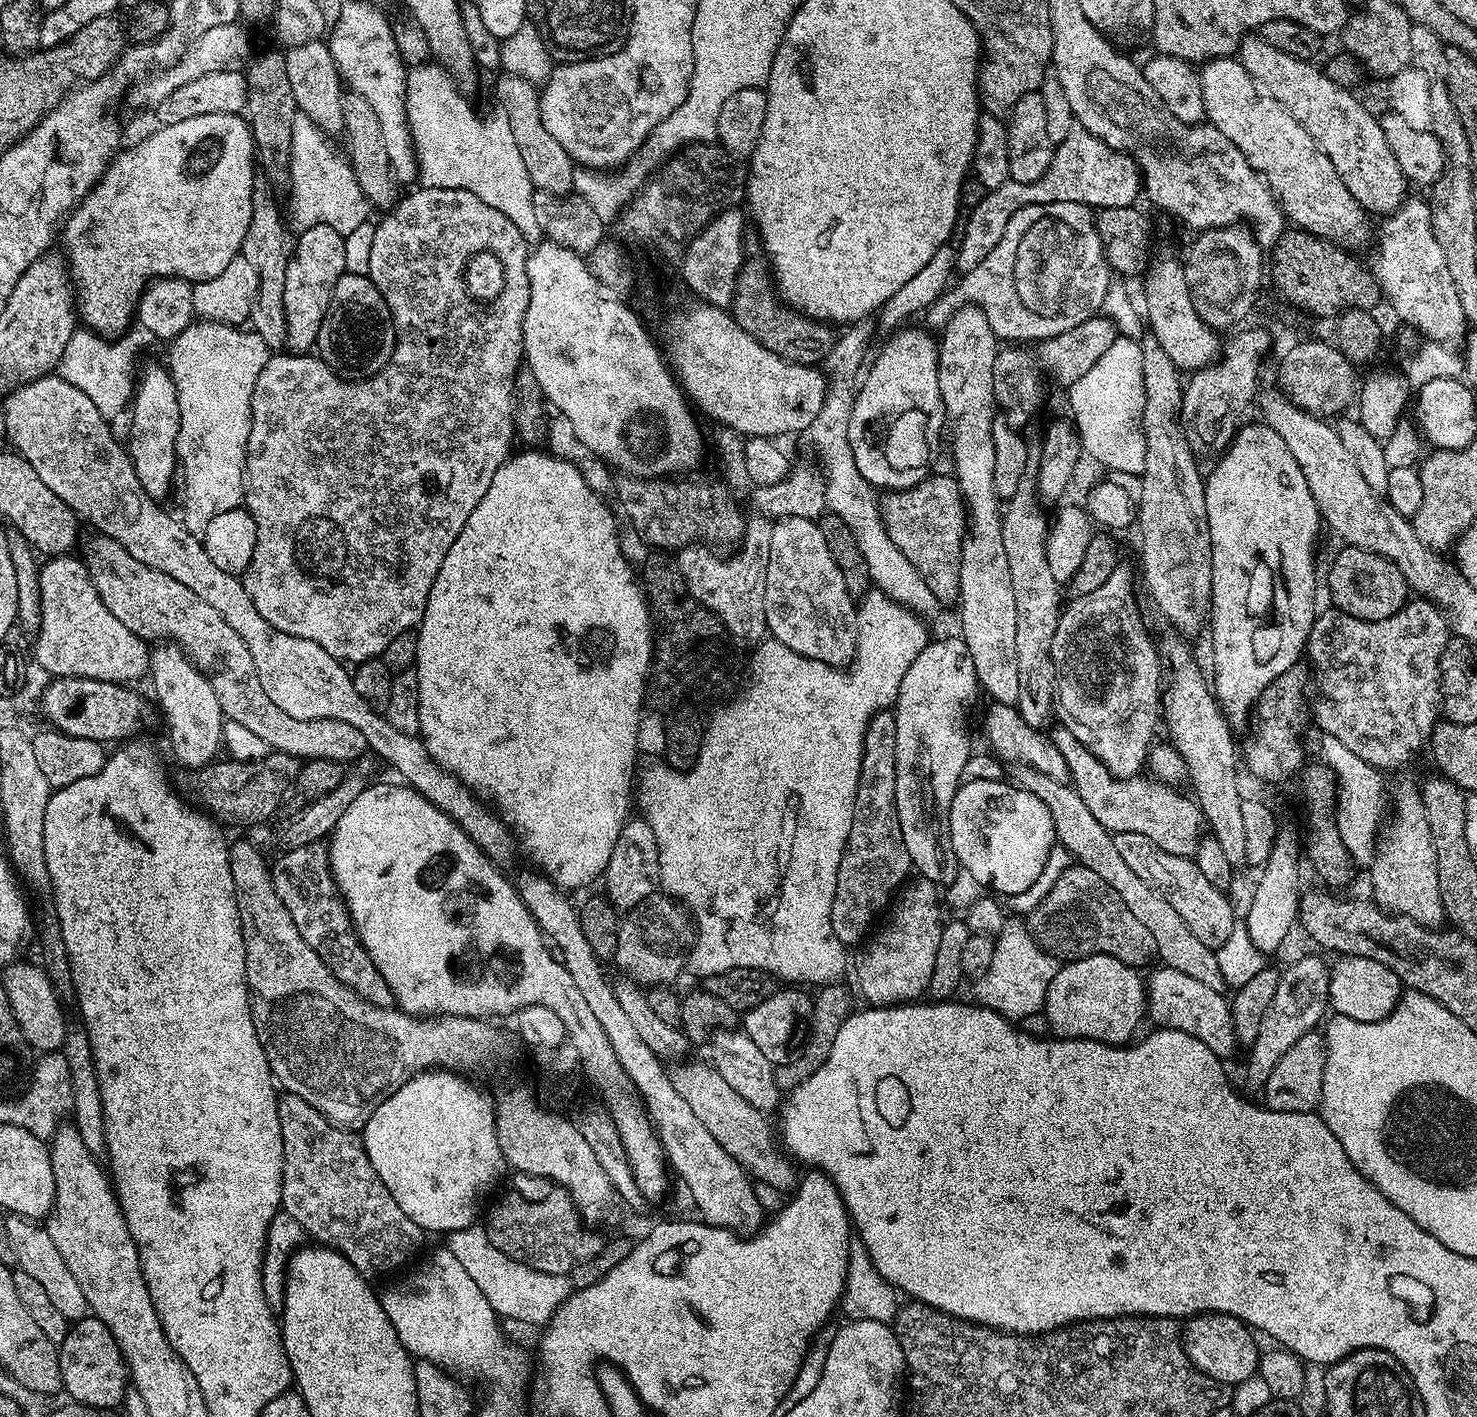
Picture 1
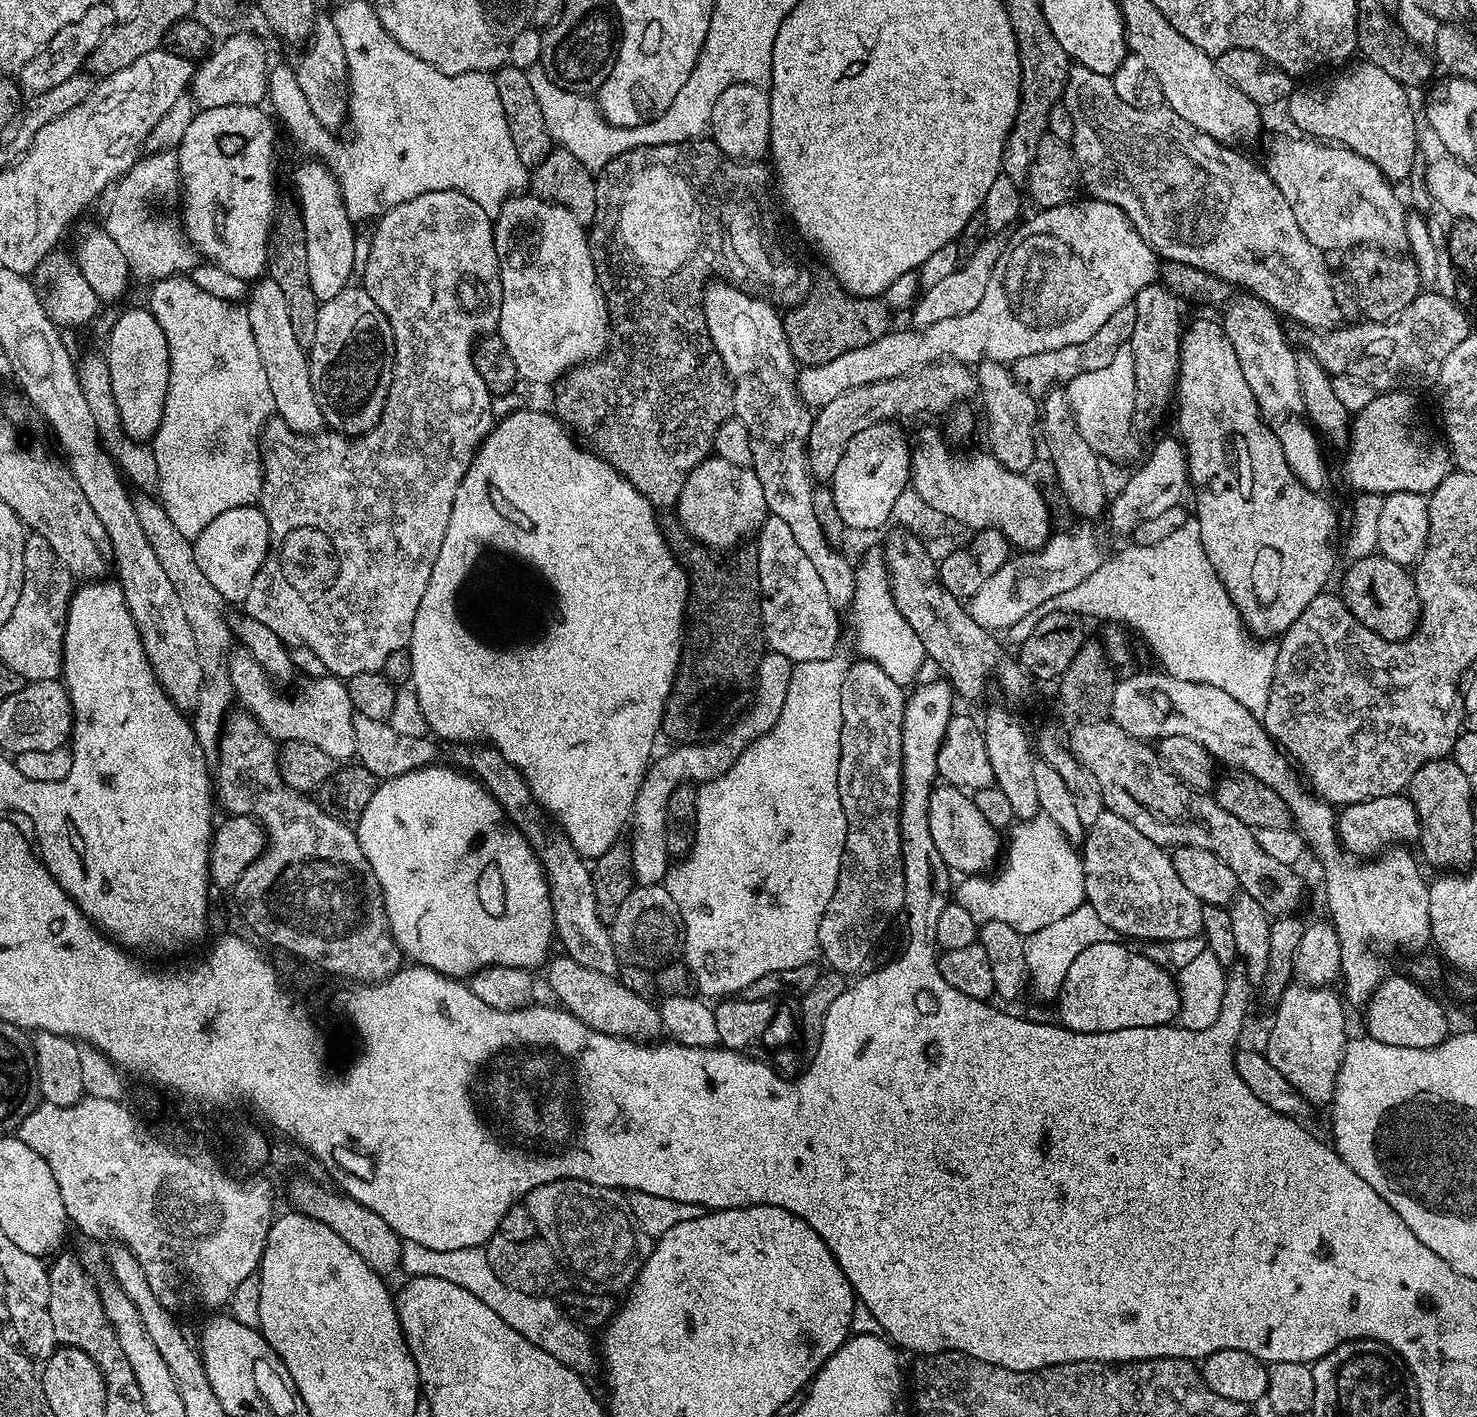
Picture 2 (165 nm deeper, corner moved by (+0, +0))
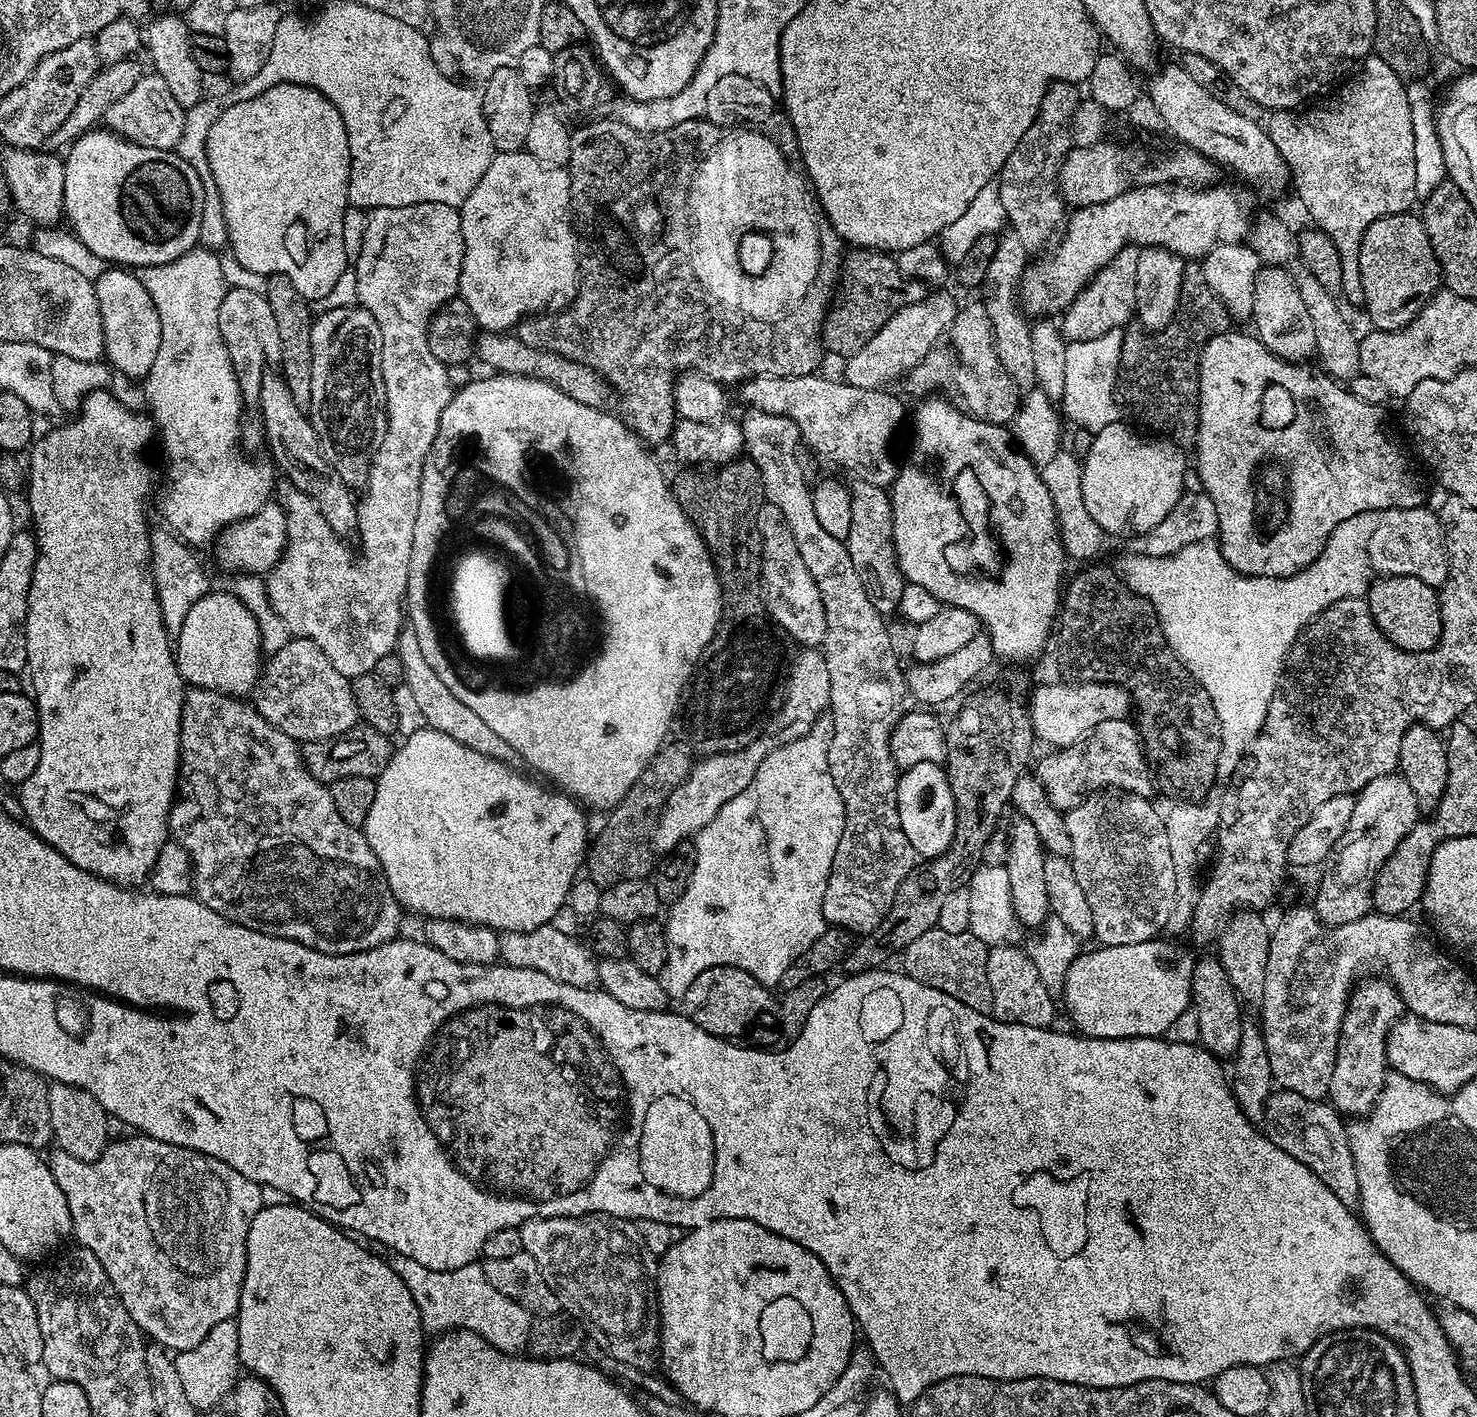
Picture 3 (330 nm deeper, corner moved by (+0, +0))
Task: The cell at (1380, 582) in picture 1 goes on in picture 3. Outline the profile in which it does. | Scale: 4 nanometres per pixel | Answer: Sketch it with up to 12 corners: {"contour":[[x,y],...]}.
{"contour":[[1409,576],[1369,587],[1371,623],[1389,645],[1428,652],[1444,626],[1440,594]]}

